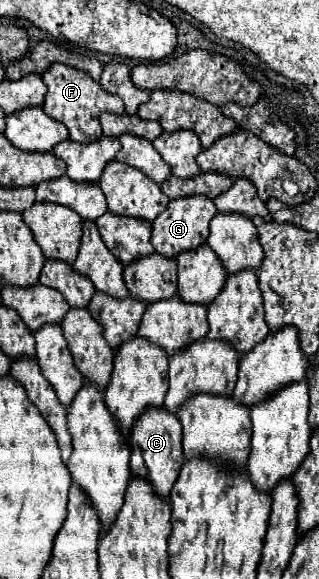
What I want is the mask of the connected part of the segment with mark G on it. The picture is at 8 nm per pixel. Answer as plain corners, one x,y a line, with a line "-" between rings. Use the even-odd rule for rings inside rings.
192,194
190,198
178,198
178,200
170,200
168,208
152,222
152,244
154,250
176,258
180,252
202,246
208,238
208,222
214,218
216,214
216,206
212,198
206,198
202,194

